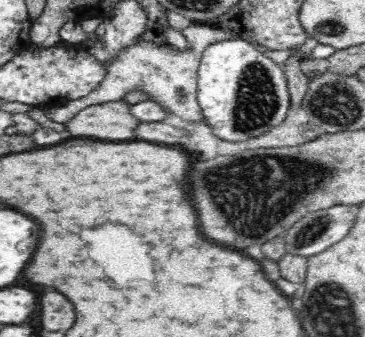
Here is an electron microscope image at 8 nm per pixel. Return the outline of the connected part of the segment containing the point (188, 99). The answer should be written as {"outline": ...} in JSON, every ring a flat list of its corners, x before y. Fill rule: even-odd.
{"outline":[[193,22,188,27,181,30,182,34,189,41,191,45,191,51,180,51,180,50,171,50,171,48,165,48,165,46,157,46,151,41,142,41,135,42,133,45,130,45,128,48,125,48,107,67,105,78,103,82,99,85,97,90,94,90,89,95,85,95,82,99,74,100,68,102,66,105,60,106,59,108,49,108,49,112,46,113,48,117,57,121,57,123,66,123,71,121,72,117,75,117,76,113,79,111,83,112,83,109,87,107,93,107,93,105,101,105,109,102,121,101,125,94,133,92,134,90,143,90,145,94,151,96,151,100,157,102,159,106,167,108,169,112,178,115,187,122,195,122,195,124,207,124,206,119,204,119,203,110,197,102,197,94,199,94,198,89,198,67,205,51,207,45,215,43,215,41,221,41,221,39,233,39,233,37,239,37,236,35,236,31,231,27,211,27,206,23,197,23]]}

